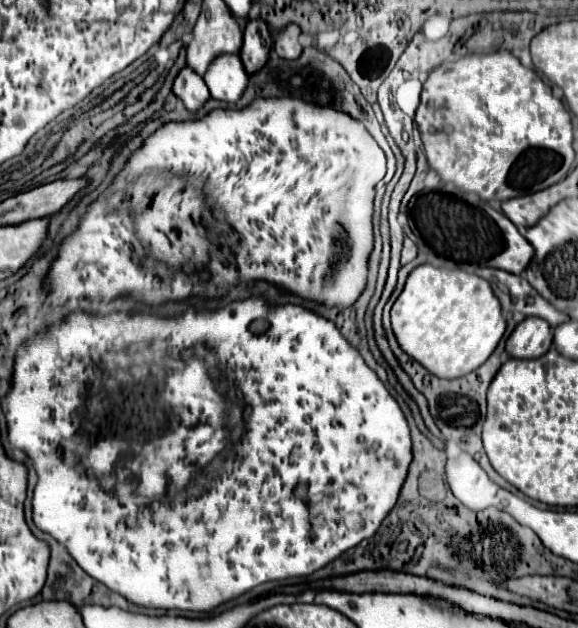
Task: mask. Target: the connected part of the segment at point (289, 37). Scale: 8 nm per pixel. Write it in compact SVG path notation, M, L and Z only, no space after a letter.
M289 25L281 37L275 41L275 53L283 59L299 59L301 53L303 53L303 47L299 43L299 35L301 35L301 29L297 25Z

